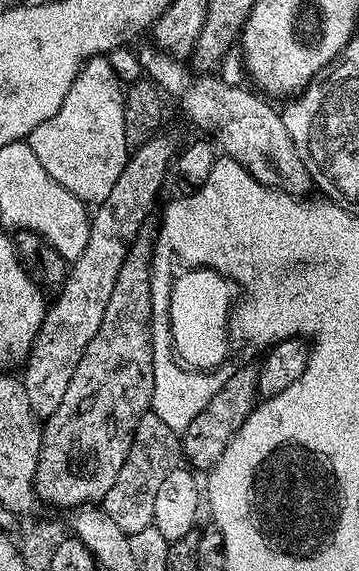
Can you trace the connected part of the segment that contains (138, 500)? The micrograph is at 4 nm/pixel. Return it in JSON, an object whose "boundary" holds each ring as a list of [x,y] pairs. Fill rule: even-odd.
{"boundary":[[[155,413],[144,414],[137,421],[137,427],[133,429],[133,439],[131,448],[127,452],[127,460],[123,460],[123,468],[119,468],[119,476],[115,479],[115,484],[111,484],[111,492],[107,492],[107,496],[103,499],[105,514],[111,516],[111,520],[115,520],[115,524],[119,524],[119,528],[123,528],[123,532],[127,535],[143,532],[143,528],[153,525],[155,496],[158,495],[158,489],[167,474],[179,466],[182,458],[178,431],[167,428],[167,424],[163,424],[163,420],[159,420],[159,416]]]}

